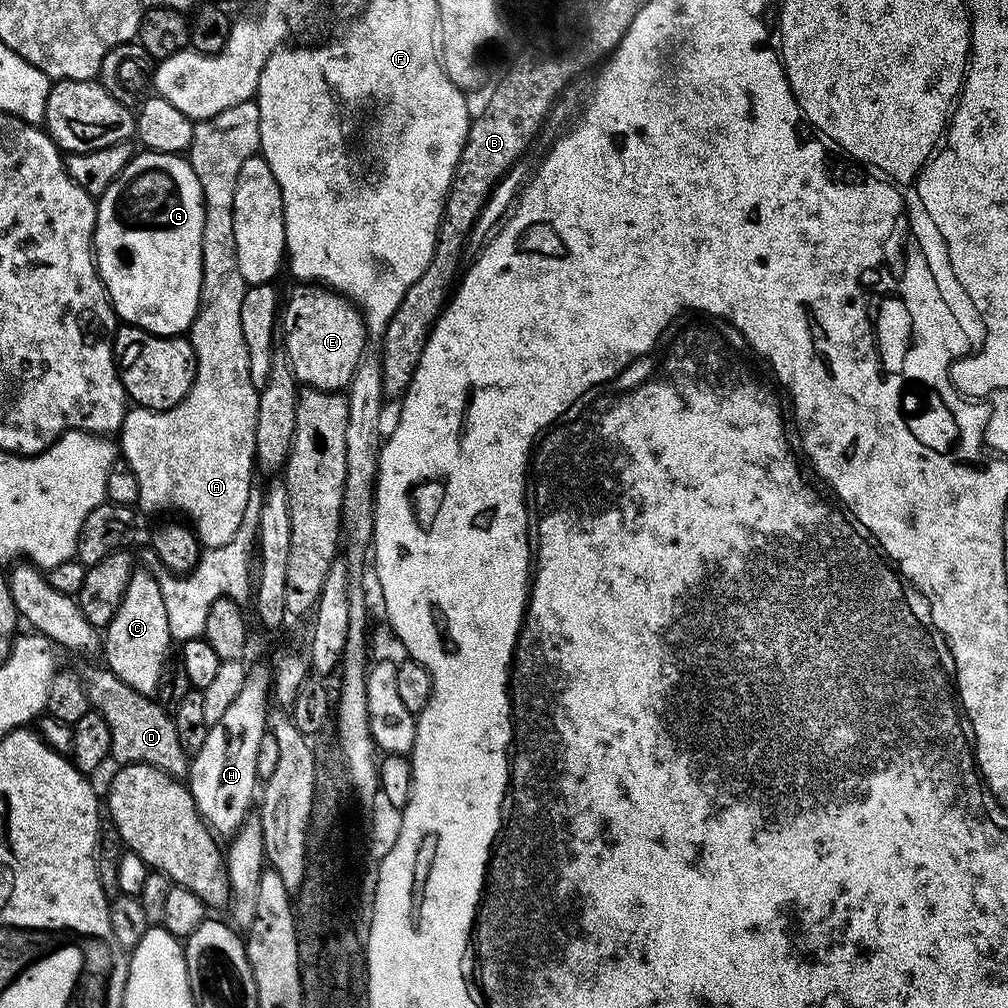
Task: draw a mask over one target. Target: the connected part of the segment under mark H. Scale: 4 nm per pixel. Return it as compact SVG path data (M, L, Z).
M249 676L244 680L241 693L234 696L233 705L225 711L219 725L209 727L204 744L191 757L189 788L204 823L217 835L233 835L253 809L258 792L258 760L268 732L269 710L270 686L267 679L265 682L262 678Z

